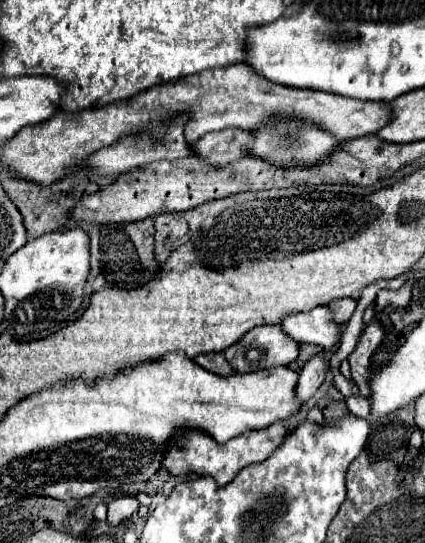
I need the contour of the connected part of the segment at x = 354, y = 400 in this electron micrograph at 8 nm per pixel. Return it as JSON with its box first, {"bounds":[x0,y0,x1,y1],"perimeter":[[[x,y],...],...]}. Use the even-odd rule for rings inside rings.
{"bounds":[347,394,367,414],"perimeter":[[[359,394],[347,396],[347,408],[351,410],[351,414],[367,414],[367,402]]]}

